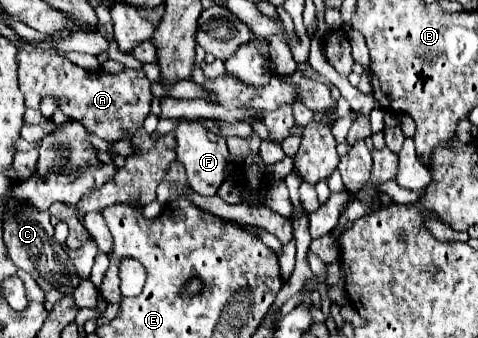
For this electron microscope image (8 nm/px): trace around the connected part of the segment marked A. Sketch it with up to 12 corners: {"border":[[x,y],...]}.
{"border":[[18,52],[26,92],[108,142],[150,114],[142,70],[90,74]]}

